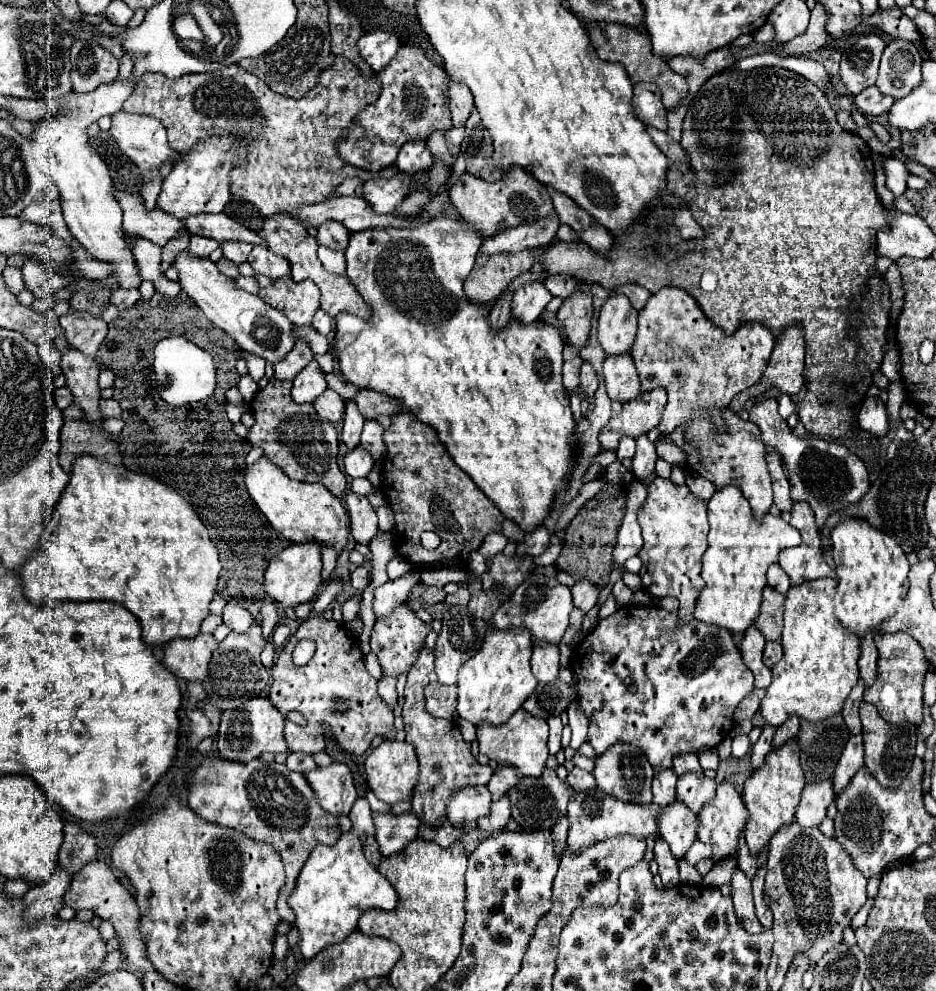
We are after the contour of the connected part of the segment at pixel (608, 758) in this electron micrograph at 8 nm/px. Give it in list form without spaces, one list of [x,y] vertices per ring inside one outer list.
[[[615,743],[603,755],[597,755],[593,777],[601,791],[611,793],[623,801],[633,801],[633,803],[651,803],[653,801],[653,793],[651,793],[653,767],[647,761],[645,753],[641,753],[641,749],[635,745]]]

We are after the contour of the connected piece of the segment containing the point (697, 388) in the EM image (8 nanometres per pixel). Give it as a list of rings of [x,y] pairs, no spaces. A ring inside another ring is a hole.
[[[663,287],[653,293],[639,311],[639,329],[631,347],[641,389],[667,389],[667,405],[659,423],[661,433],[673,433],[675,427],[691,419],[693,411],[709,411],[715,427],[723,431],[721,409],[743,389],[751,387],[763,375],[765,361],[771,355],[775,335],[757,321],[741,323],[737,333],[727,335],[697,305],[697,301],[679,287]]]

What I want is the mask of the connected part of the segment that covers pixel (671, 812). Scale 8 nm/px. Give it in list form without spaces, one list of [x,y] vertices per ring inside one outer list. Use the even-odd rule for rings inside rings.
[[[677,799],[661,809],[657,825],[659,835],[669,843],[677,859],[681,859],[697,839],[697,815]]]

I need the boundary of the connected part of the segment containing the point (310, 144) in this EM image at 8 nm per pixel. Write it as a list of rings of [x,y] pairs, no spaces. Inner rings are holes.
[[[337,57],[333,67],[325,69],[319,77],[319,83],[301,99],[277,95],[265,85],[265,81],[261,81],[253,73],[241,69],[239,65],[229,65],[225,69],[217,69],[217,73],[193,73],[193,75],[183,75],[179,79],[169,79],[161,73],[145,73],[141,77],[141,83],[137,83],[135,93],[125,101],[123,109],[129,113],[143,113],[161,119],[161,123],[167,129],[169,147],[181,153],[191,149],[205,135],[221,135],[227,131],[249,135],[251,151],[247,161],[237,169],[233,169],[231,173],[231,193],[235,197],[251,201],[265,217],[269,217],[281,213],[283,209],[293,211],[303,205],[327,201],[329,197],[335,195],[335,189],[347,177],[359,177],[363,181],[369,181],[379,177],[393,177],[399,171],[395,165],[389,165],[379,173],[373,173],[349,165],[339,157],[337,141],[345,137],[345,133],[349,133],[357,113],[363,111],[363,107],[377,101],[379,91],[381,87],[377,77],[363,79],[351,61],[345,61],[345,57]]]

